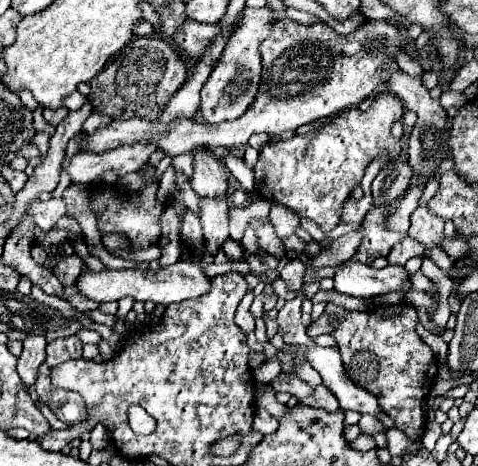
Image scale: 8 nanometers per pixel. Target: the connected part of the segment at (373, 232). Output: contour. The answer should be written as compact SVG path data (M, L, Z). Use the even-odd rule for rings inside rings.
M384 205L372 207L372 209L366 213L364 223L362 223L362 241L360 241L360 245L358 245L358 251L354 253L354 259L350 259L350 261L370 263L370 261L376 259L376 257L386 257L388 251L390 251L400 239L404 239L404 233L396 233L396 231L386 229L386 219L388 219L388 215L390 215L390 207L384 207Z

